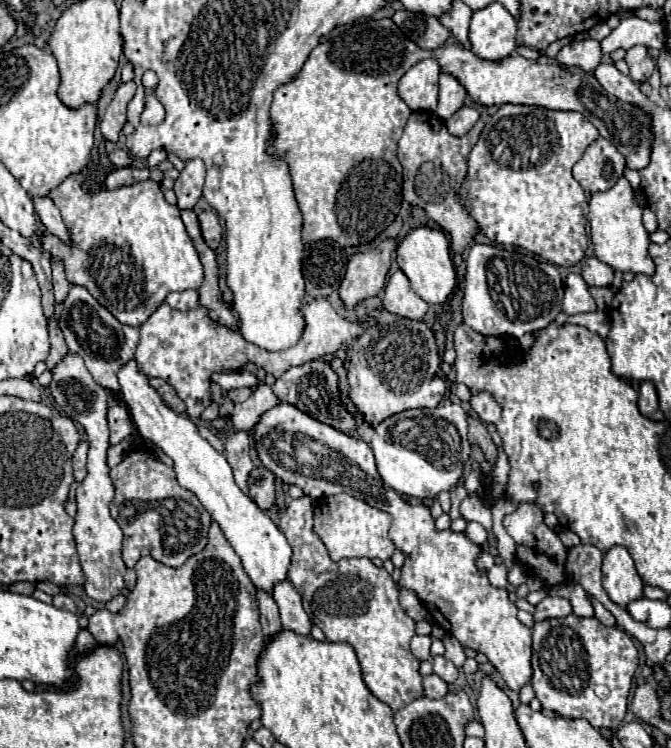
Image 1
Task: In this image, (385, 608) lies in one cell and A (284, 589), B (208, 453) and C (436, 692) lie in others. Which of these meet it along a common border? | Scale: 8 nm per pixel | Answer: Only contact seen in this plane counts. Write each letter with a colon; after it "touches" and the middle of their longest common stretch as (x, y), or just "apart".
A: touches (300, 599)
B: touches (289, 546)
C: touches (423, 685)

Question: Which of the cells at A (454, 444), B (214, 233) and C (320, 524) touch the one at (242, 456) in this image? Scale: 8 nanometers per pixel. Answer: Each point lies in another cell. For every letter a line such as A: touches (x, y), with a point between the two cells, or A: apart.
A: apart
B: apart
C: apart

